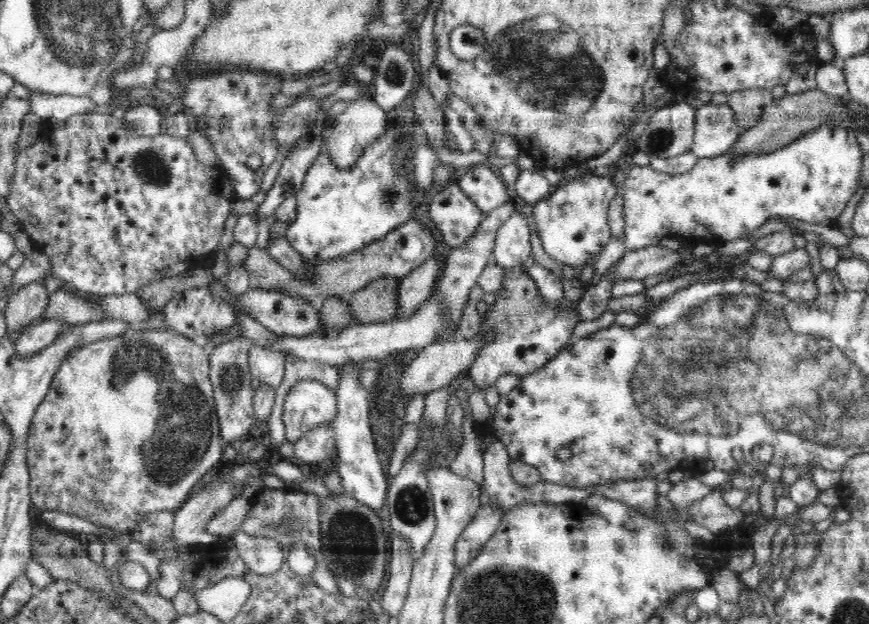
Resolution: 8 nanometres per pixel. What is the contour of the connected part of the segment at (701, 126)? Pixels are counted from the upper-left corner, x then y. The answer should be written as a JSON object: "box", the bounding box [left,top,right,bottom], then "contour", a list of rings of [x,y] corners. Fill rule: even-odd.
{"box":[691,102,742,159],"contour":[[[708,102],[696,110],[691,151],[699,159],[723,155],[742,132],[728,103],[716,105]]]}

